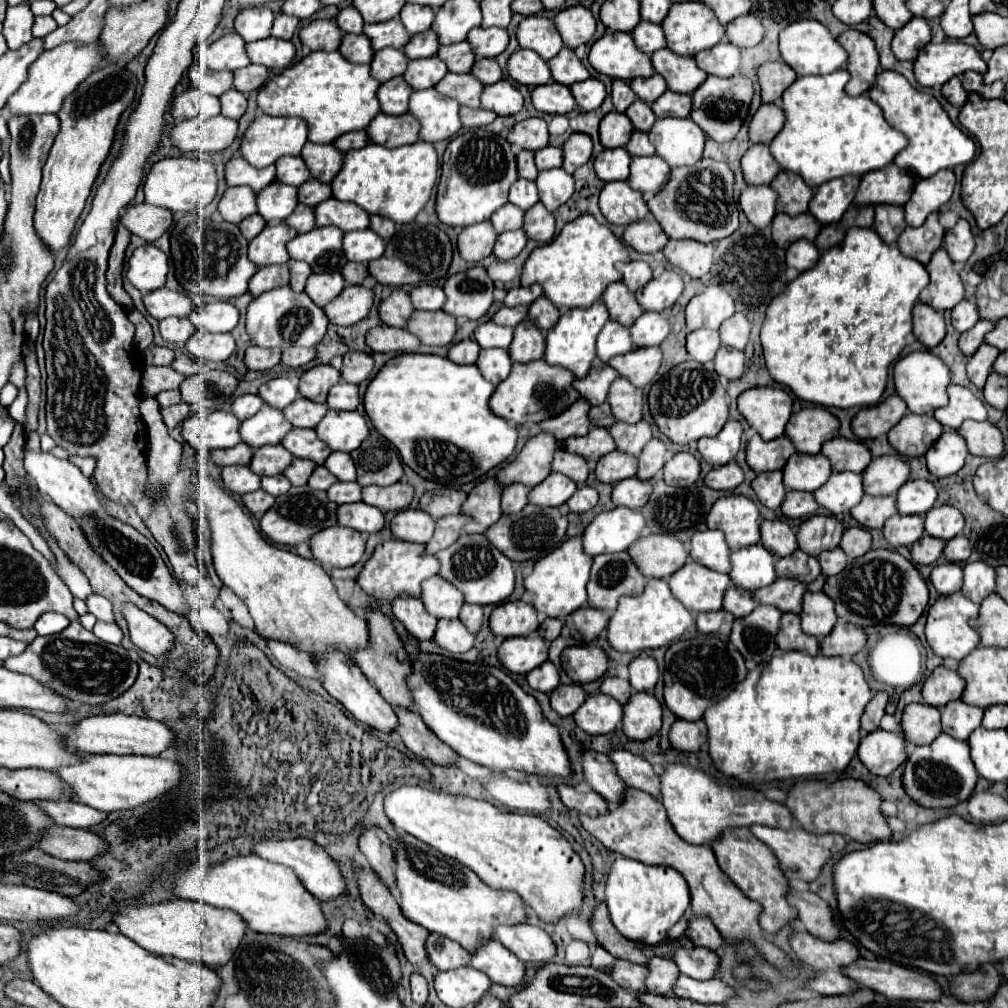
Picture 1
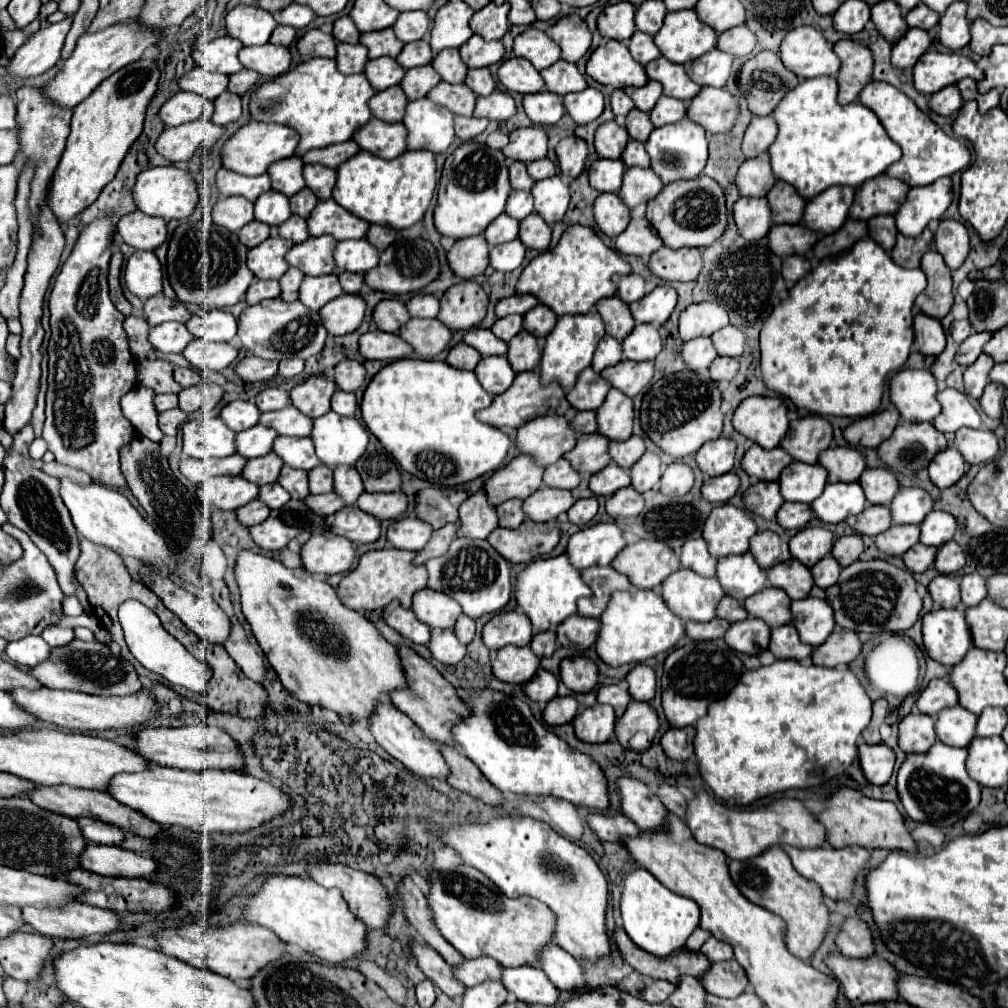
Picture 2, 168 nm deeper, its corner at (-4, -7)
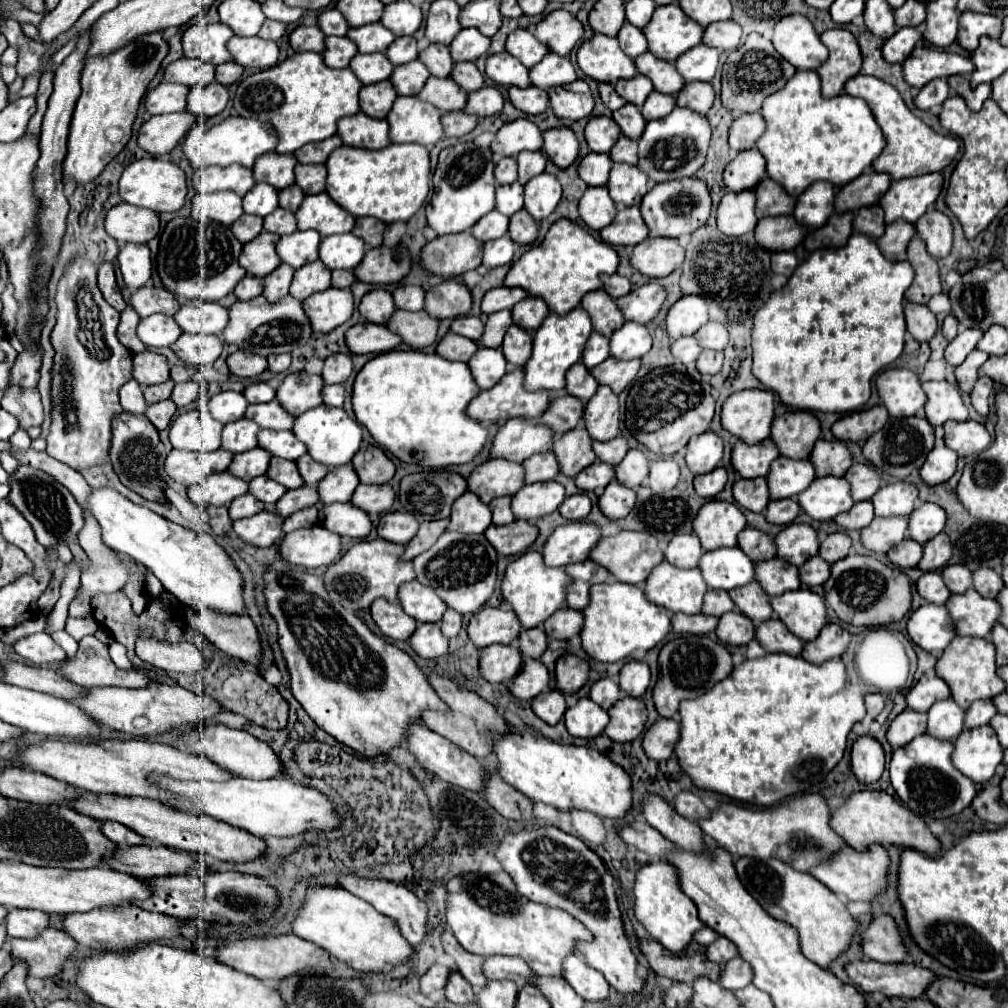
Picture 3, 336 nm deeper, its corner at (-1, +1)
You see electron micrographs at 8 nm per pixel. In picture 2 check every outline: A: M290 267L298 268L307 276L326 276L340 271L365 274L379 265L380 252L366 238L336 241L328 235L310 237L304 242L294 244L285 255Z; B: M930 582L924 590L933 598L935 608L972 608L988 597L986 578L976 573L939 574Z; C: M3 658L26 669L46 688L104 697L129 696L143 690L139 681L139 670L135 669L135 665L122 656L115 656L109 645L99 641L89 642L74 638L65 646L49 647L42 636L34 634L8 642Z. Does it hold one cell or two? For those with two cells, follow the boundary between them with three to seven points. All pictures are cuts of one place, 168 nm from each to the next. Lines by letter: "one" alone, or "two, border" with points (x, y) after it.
A: two, border (338, 241), (333, 251), (337, 271)
B: two, border (960, 576), (959, 595), (961, 605)
C: two, border (51, 647), (49, 653), (44, 658), (27, 670)

